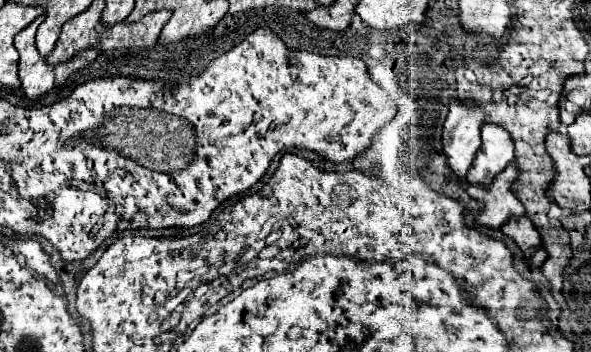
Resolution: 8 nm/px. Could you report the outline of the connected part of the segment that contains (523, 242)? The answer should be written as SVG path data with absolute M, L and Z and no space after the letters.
M525 215L509 219L501 227L501 231L521 249L521 253L531 269L537 269L543 265L543 261L547 259L547 253L541 249L541 239L539 239L537 229Z

